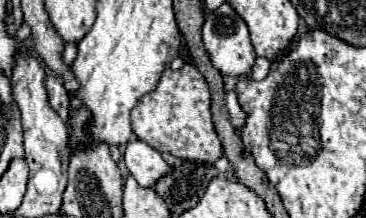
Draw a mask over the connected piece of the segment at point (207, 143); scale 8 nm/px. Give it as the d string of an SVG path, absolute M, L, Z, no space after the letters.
M185 63L179 71L167 69L155 91L143 95L132 109L133 133L137 135L137 139L149 143L161 153L169 153L185 161L215 163L221 157L223 147L213 129L209 103L207 81L195 69L195 65Z

